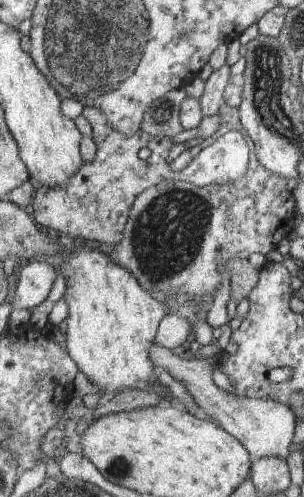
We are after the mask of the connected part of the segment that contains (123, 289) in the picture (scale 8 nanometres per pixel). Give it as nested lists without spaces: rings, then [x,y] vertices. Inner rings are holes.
[[[83,242],[83,246],[75,248],[62,264],[62,276],[67,282],[64,298],[69,309],[65,322],[66,346],[69,355],[76,361],[79,370],[85,372],[88,378],[99,388],[104,389],[104,397],[111,392],[134,389],[143,380],[148,386],[158,376],[158,369],[151,359],[151,346],[155,343],[159,324],[167,315],[166,305],[158,302],[141,282],[125,266],[117,263],[110,254],[104,254],[97,249],[98,245]]]

